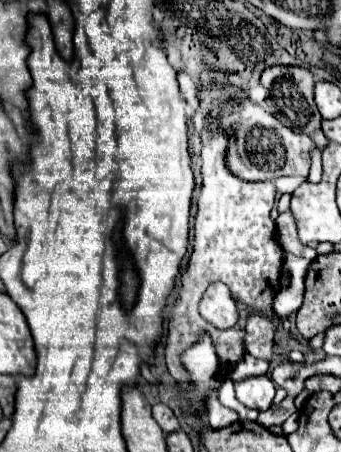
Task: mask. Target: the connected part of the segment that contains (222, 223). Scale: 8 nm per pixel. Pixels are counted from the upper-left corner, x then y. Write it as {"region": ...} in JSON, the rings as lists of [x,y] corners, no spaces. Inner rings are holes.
{"region":[[[207,118],[205,128],[201,132],[203,150],[201,150],[201,174],[203,186],[197,202],[195,226],[193,226],[193,252],[189,262],[181,274],[181,288],[179,296],[171,308],[169,318],[169,332],[167,332],[167,346],[165,346],[165,360],[169,374],[175,382],[183,382],[187,378],[185,368],[179,362],[179,354],[189,348],[199,334],[207,332],[213,338],[213,344],[219,354],[219,362],[223,370],[245,354],[245,322],[247,312],[245,306],[255,306],[273,314],[273,298],[279,290],[279,276],[283,268],[283,250],[275,240],[275,222],[271,220],[269,212],[275,204],[275,186],[271,182],[243,182],[235,178],[225,166],[225,150],[229,144],[227,132],[211,132],[211,124],[215,118]],[[227,280],[231,294],[239,296],[237,306],[241,312],[241,320],[231,330],[219,330],[213,324],[205,322],[199,314],[199,300],[209,284]]]}

